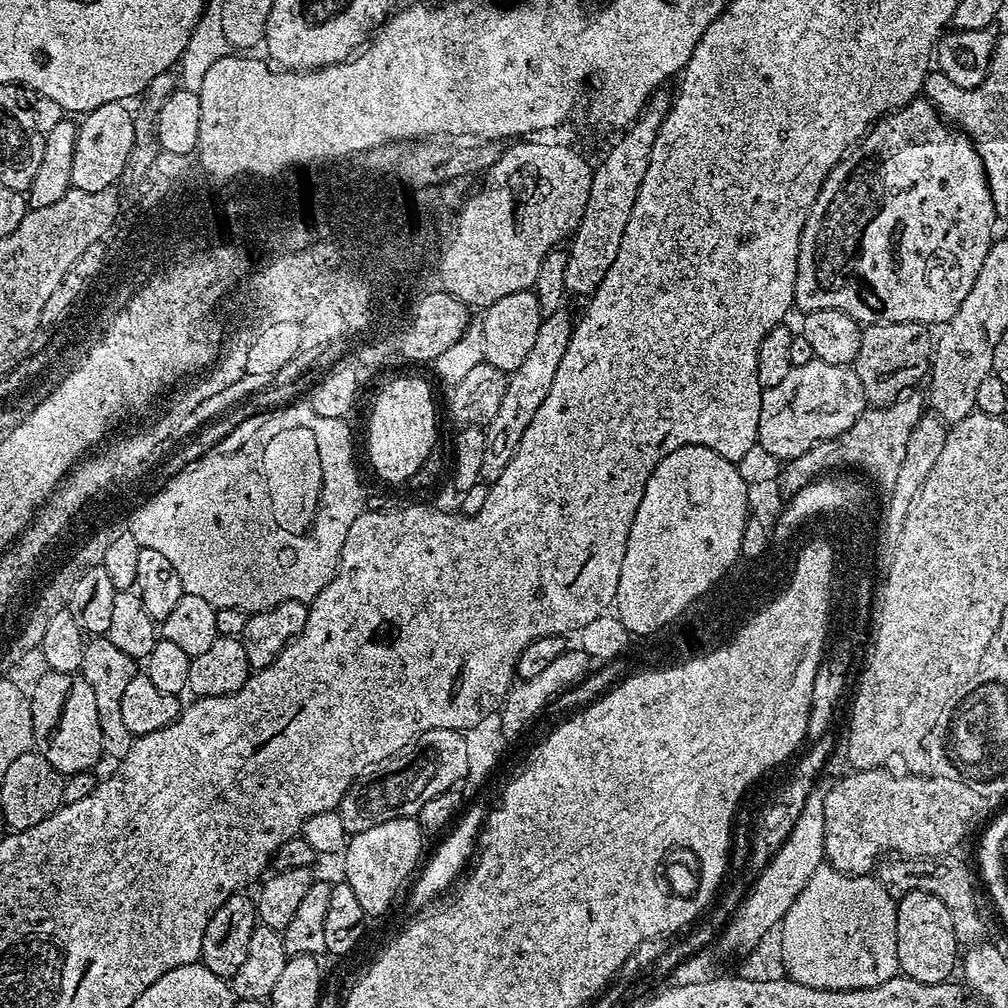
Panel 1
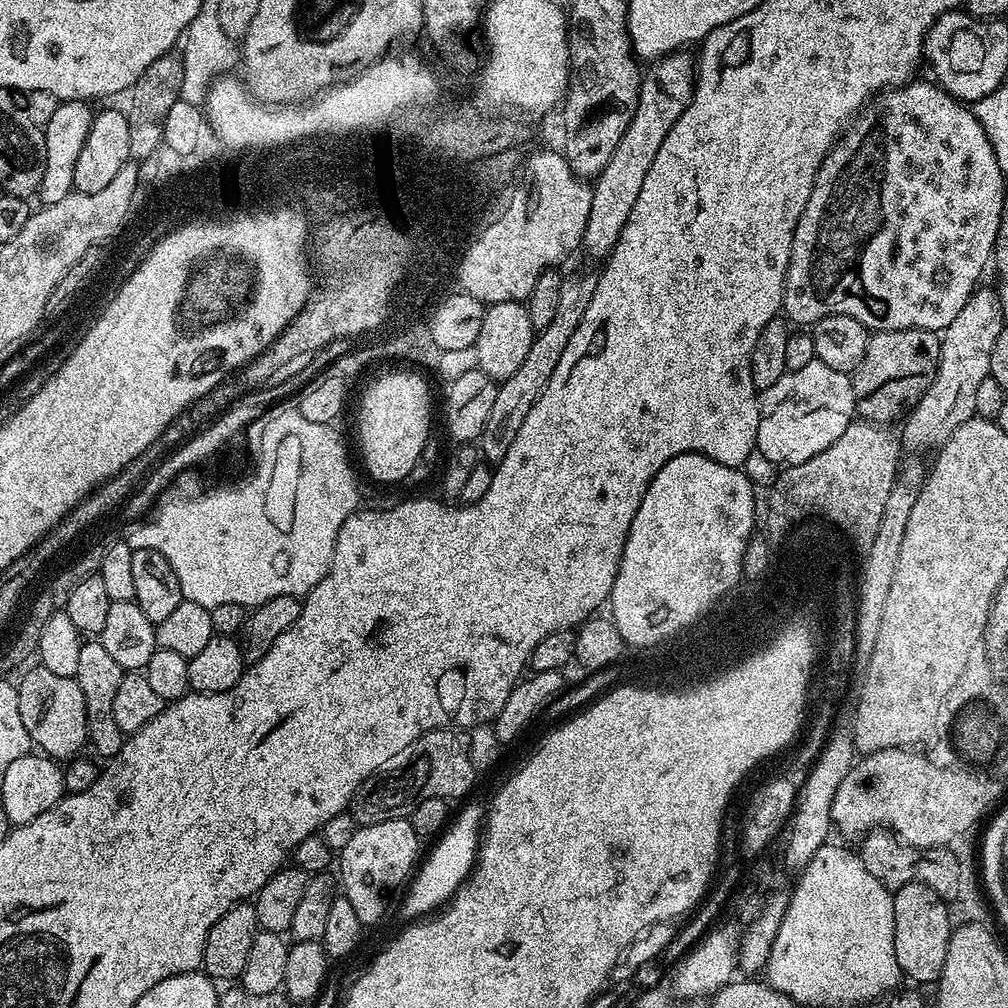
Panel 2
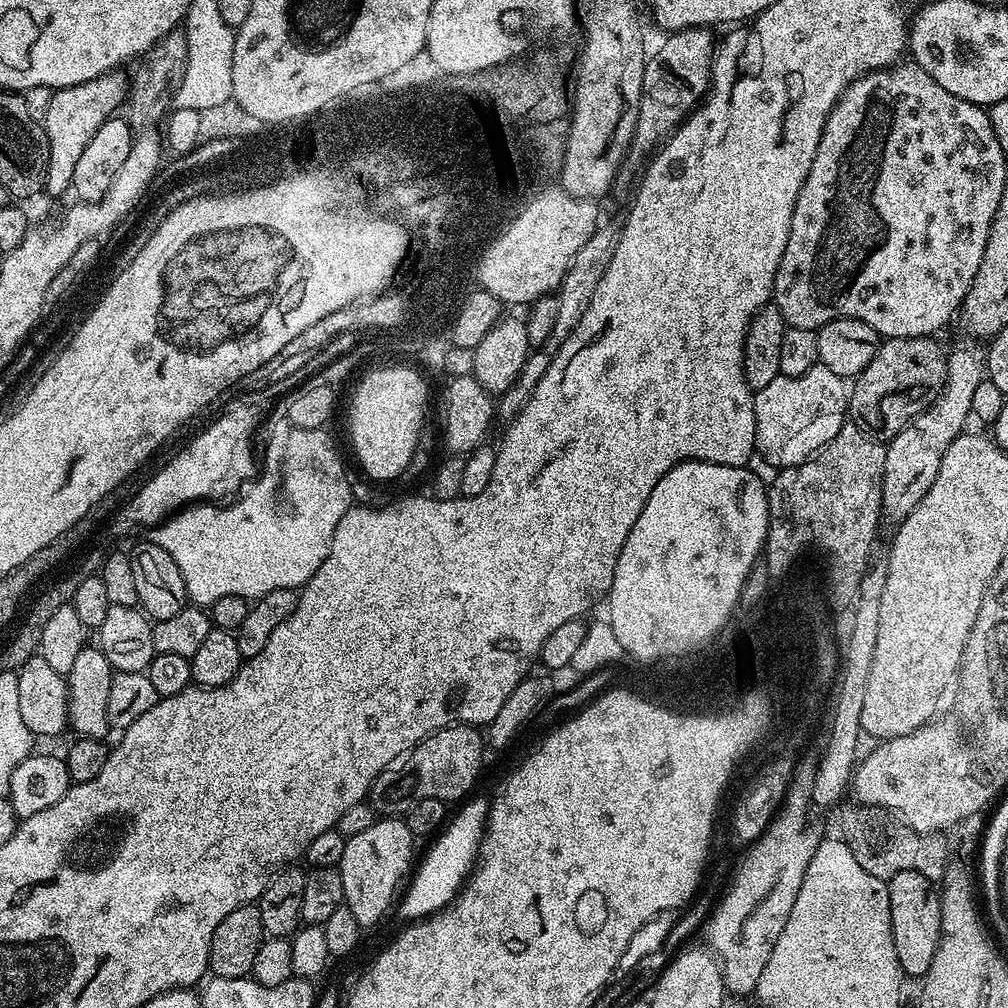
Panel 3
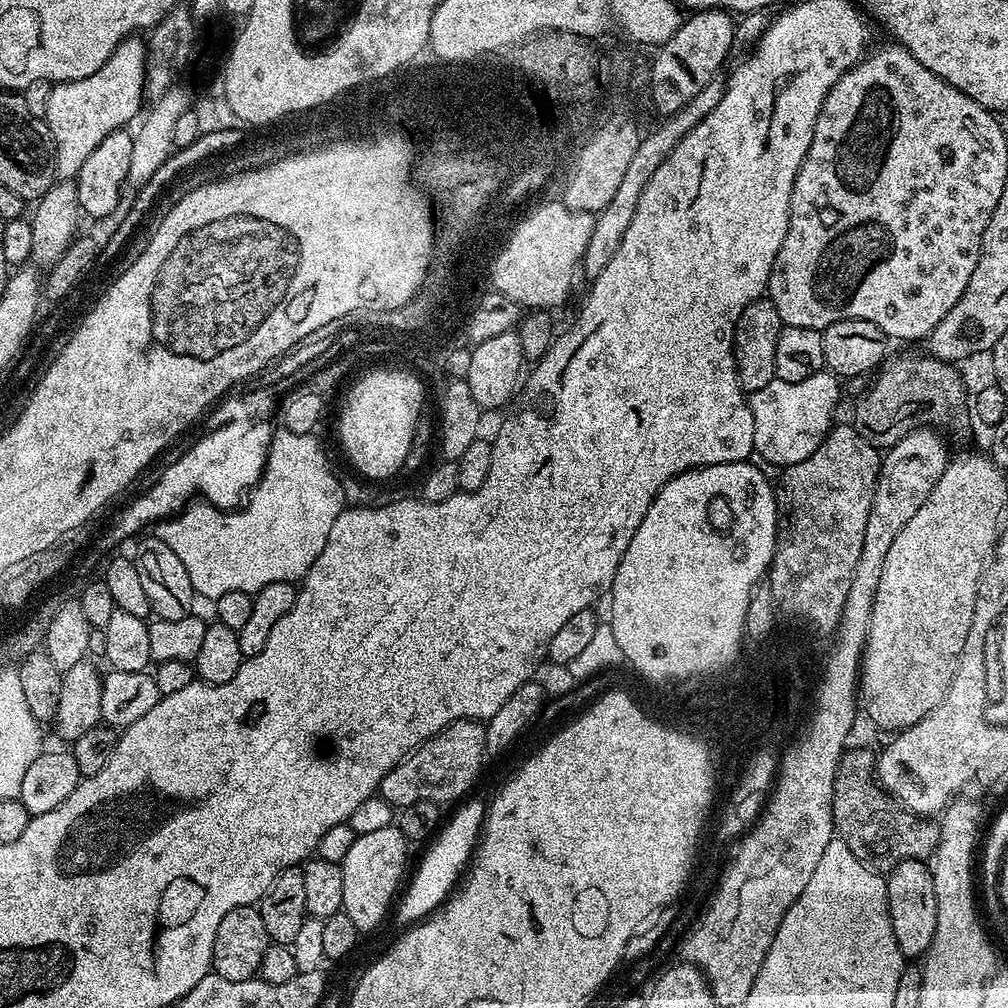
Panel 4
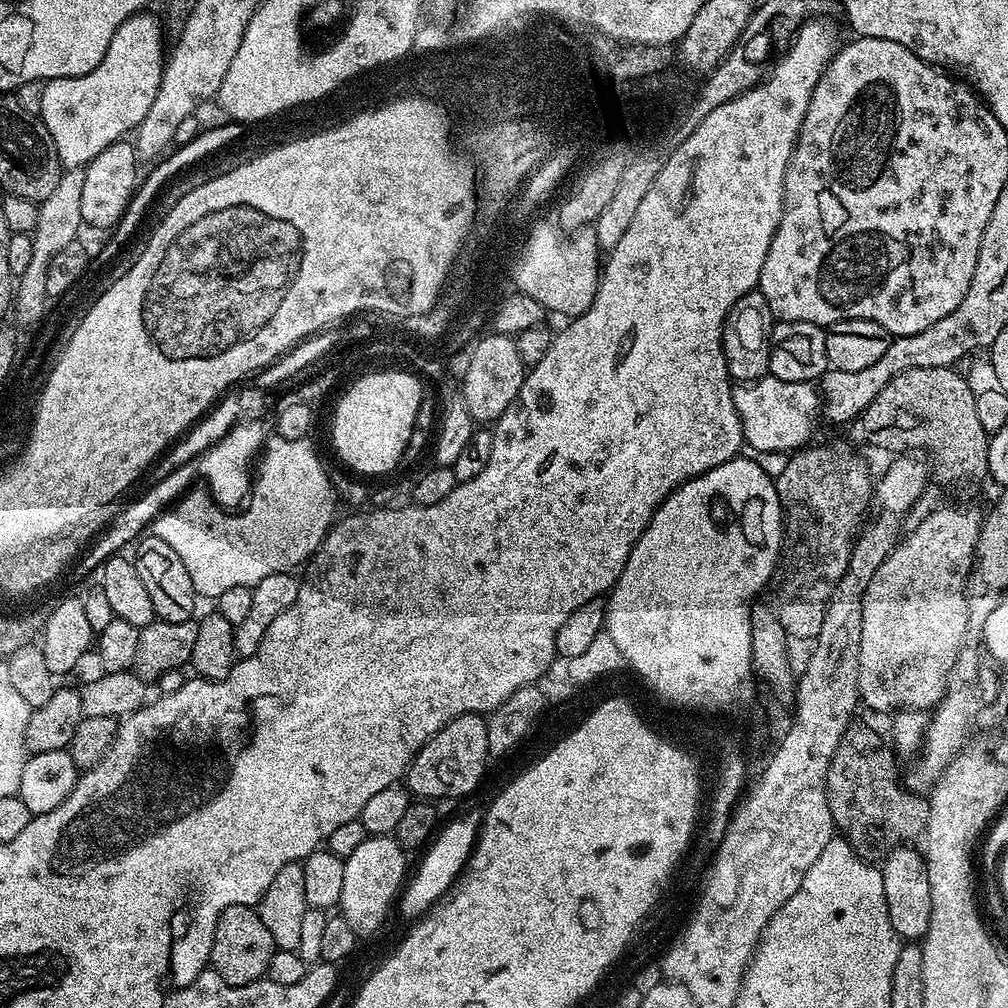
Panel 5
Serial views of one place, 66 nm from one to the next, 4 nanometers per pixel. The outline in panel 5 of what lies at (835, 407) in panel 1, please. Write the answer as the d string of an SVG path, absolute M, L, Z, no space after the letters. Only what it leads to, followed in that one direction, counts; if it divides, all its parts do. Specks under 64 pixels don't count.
M771 374L751 384L737 383L732 390L734 406L742 422L745 445L764 452L791 454L807 445L822 412L822 396L815 383L786 382Z

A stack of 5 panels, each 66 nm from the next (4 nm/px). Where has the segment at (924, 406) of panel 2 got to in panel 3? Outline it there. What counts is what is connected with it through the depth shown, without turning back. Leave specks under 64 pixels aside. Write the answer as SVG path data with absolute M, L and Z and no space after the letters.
M983 347L956 348L947 353L948 373L940 396L925 410L902 428L893 440L886 444L886 470L882 482L882 512L893 522L907 518L922 502L926 490L938 478L938 466L950 446L965 431L964 423L972 416L974 389L986 376L986 352Z

